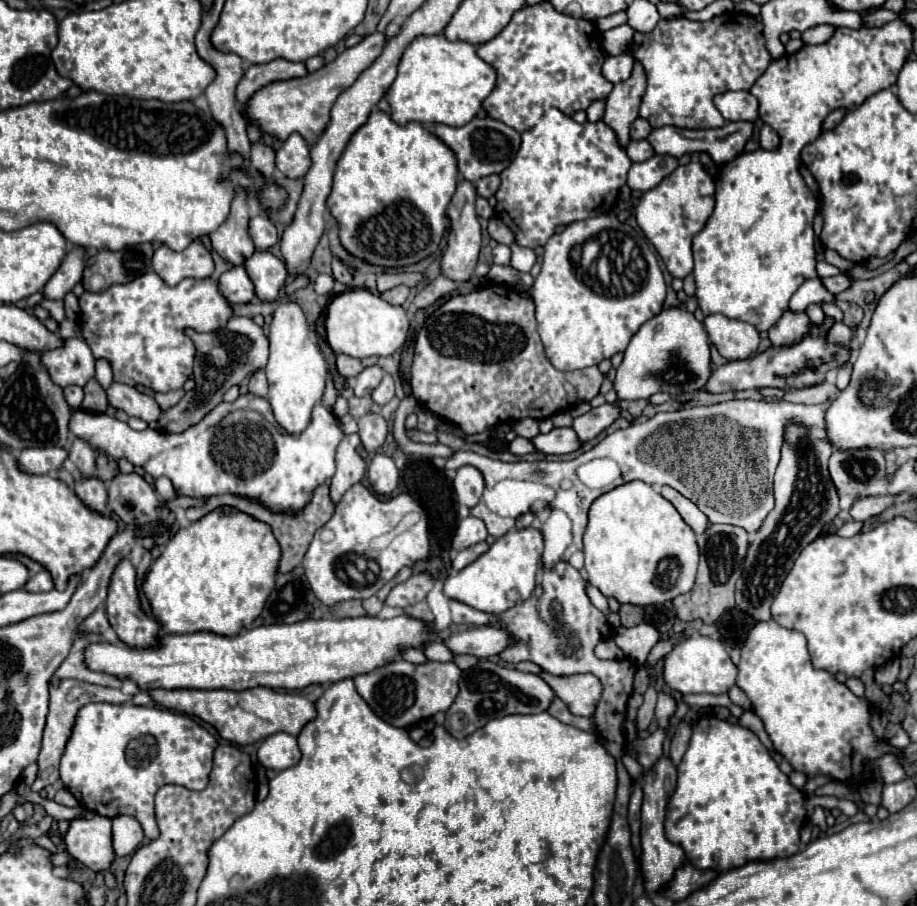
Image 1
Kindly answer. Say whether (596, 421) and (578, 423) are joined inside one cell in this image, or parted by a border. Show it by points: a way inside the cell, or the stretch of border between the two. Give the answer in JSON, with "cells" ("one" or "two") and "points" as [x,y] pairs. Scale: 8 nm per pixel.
{"cells":"one","points":[[587,423]]}

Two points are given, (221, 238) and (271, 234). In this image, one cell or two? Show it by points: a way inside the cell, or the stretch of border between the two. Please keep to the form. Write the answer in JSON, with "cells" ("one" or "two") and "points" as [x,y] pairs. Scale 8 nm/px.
{"cells":"two","points":[[252,215],[250,217],[249,222],[249,234],[251,240],[253,240],[253,244],[255,245],[256,249]]}

